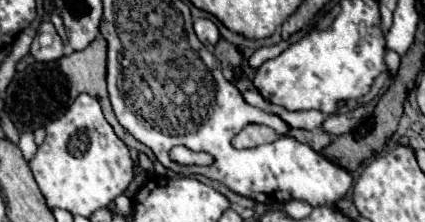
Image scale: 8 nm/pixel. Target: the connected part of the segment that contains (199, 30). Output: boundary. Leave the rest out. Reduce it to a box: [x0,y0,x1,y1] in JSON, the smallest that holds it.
[195,19,219,47]

